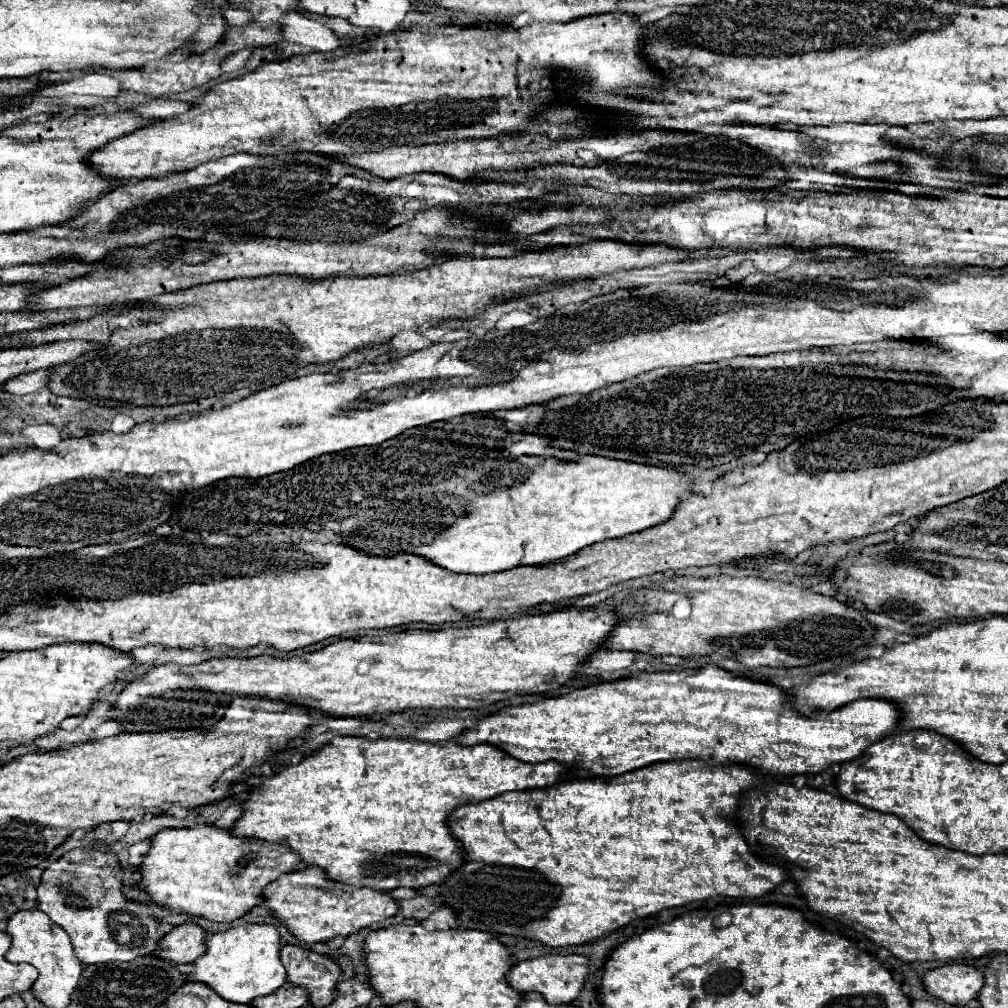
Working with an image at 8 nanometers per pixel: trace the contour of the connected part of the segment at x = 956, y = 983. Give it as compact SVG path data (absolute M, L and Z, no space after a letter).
M942 965L924 975L924 987L950 1005L968 1005L978 999L984 975L972 965Z

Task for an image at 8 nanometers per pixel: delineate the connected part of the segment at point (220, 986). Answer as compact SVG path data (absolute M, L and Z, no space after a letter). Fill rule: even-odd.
M246 923L206 937L206 953L194 961L192 981L210 985L222 999L250 1003L254 997L274 993L286 983L286 969L280 961L282 937L274 925Z

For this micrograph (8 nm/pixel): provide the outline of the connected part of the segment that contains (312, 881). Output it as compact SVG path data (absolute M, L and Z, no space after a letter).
M306 867L288 875L278 877L264 889L264 903L300 941L318 943L338 935L348 937L372 923L386 921L396 915L400 905L388 891L374 891L368 887L344 885L330 881L328 873L320 867Z

